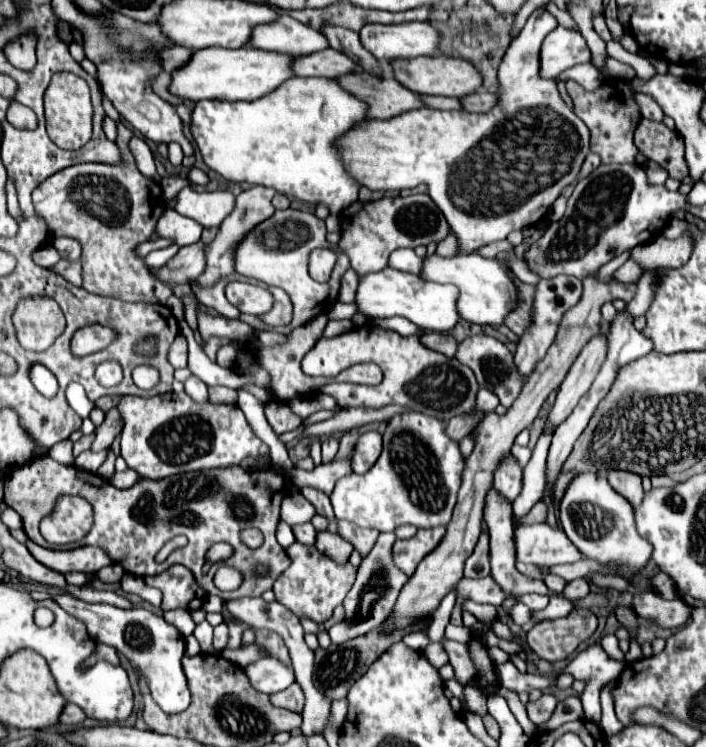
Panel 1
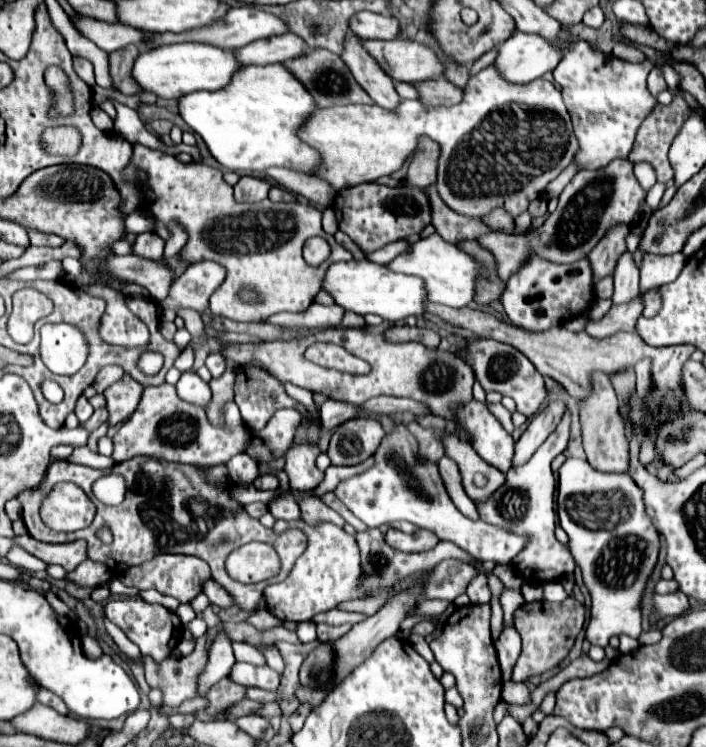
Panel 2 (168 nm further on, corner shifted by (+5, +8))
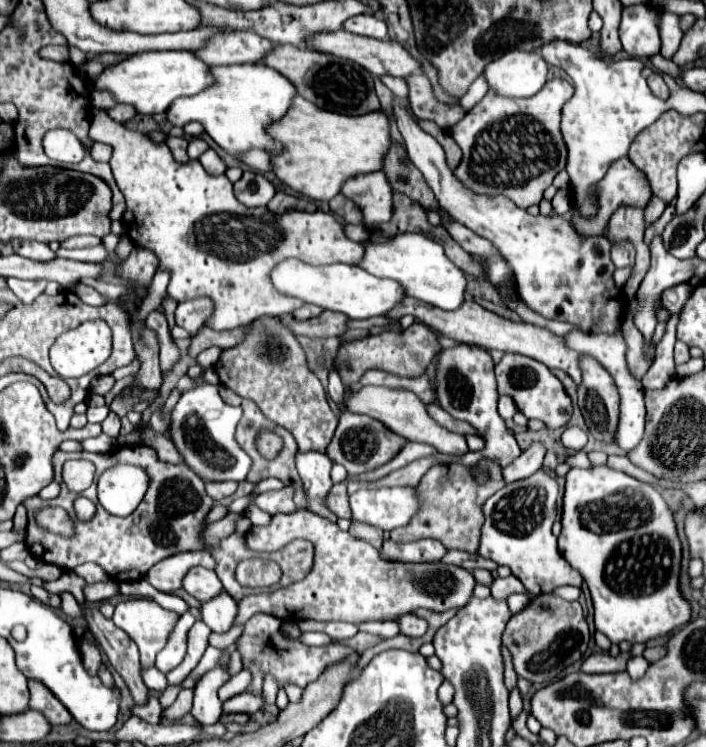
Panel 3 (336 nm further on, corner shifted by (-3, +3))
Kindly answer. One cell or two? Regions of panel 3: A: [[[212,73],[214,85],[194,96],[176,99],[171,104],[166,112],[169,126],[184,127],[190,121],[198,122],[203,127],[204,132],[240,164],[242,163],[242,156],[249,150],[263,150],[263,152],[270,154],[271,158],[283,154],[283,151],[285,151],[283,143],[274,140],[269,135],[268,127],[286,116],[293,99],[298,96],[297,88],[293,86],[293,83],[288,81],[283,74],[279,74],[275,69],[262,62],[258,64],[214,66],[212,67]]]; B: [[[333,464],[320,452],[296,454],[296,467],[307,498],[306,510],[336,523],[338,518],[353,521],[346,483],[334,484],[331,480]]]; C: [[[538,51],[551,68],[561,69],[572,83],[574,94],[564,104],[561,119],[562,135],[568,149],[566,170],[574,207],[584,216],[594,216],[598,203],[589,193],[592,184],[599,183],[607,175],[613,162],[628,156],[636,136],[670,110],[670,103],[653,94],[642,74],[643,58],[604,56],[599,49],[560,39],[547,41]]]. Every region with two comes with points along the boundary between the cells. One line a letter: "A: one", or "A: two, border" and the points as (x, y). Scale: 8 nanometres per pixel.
A: one
B: two, border (334, 484), (326, 495), (325, 504), (338, 517)
C: one

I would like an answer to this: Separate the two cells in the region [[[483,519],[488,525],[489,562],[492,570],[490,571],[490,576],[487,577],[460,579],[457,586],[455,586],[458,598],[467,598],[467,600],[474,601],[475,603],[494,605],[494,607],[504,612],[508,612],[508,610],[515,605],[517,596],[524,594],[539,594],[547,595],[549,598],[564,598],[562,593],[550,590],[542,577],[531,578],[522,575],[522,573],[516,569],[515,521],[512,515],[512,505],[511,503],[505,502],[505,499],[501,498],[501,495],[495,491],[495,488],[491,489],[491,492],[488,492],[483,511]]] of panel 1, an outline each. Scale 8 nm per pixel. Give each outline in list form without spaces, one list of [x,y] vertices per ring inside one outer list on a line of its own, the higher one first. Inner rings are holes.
[[[495,488],[488,492],[486,499],[483,519],[488,525],[489,534],[489,562],[490,576],[500,585],[504,592],[509,594],[507,602],[501,605],[501,610],[508,612],[513,605],[517,602],[517,596],[524,594],[539,594],[547,595],[549,598],[561,597],[564,598],[562,593],[554,592],[545,584],[542,577],[531,578],[529,576],[522,575],[515,566],[516,557],[516,545],[515,545],[515,535],[514,535],[514,523],[512,515],[512,505],[511,503],[505,502],[505,499],[501,498]]]
[[[491,576],[474,579],[462,578],[455,589],[458,598],[494,605],[498,609],[509,598],[509,594],[505,593]]]

